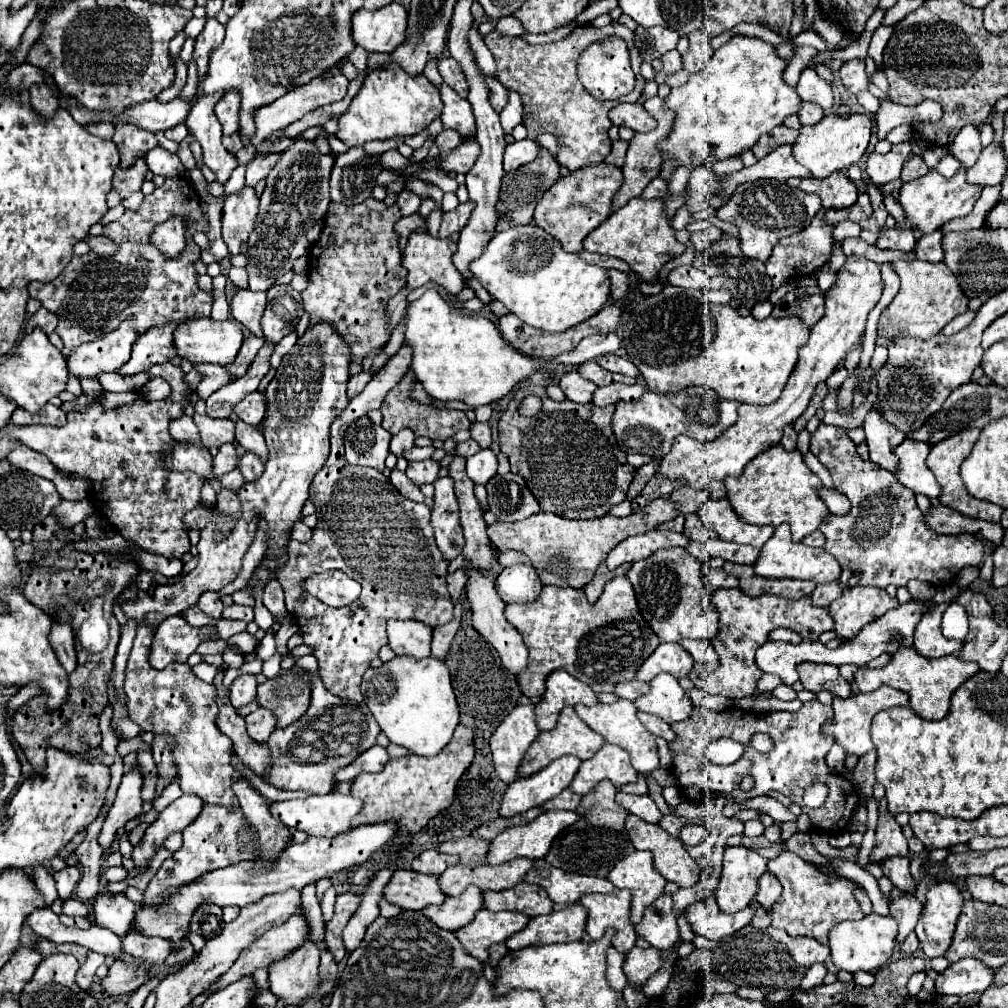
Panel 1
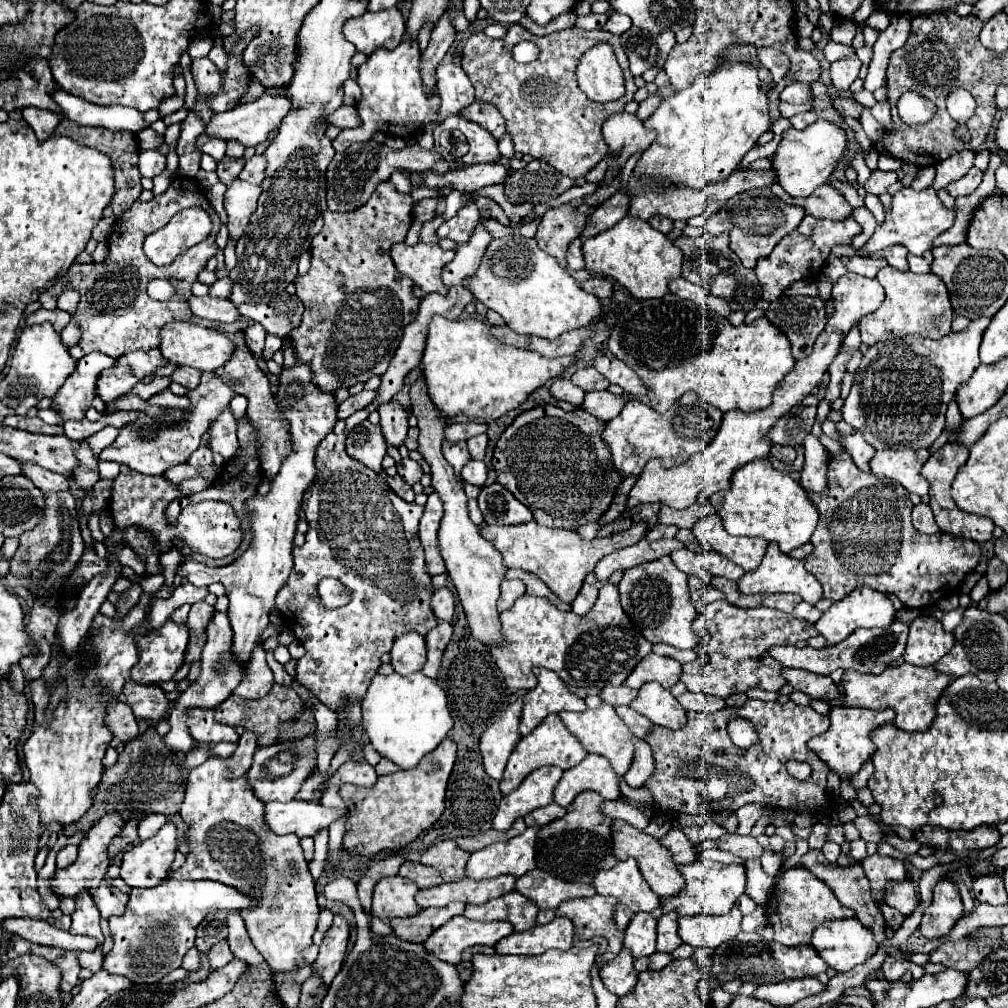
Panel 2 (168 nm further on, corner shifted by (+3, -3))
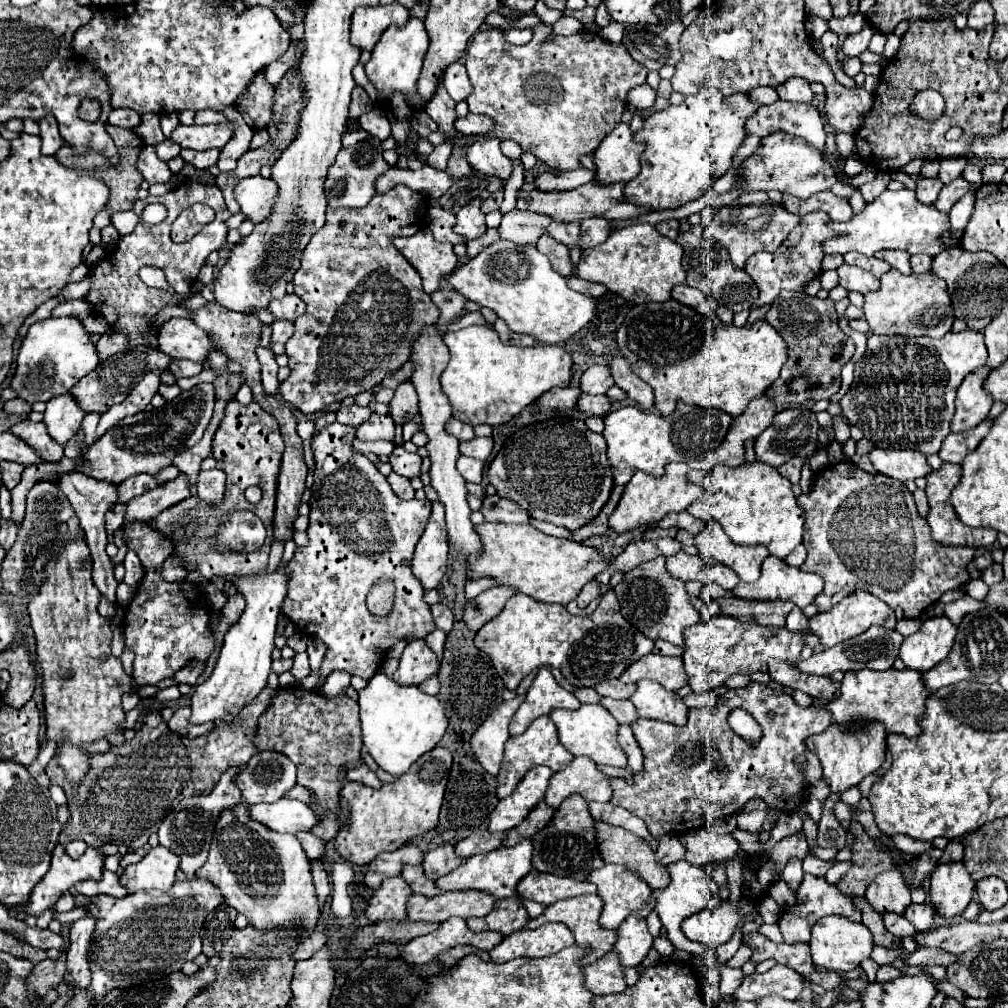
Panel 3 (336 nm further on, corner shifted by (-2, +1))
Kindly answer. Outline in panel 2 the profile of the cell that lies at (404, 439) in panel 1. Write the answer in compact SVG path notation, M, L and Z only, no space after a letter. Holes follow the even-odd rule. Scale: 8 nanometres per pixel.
M391 400L391 402L379 404L377 410L381 414L379 424L381 424L381 430L383 430L383 436L385 436L387 444L401 446L405 436L407 436L407 430L409 430L407 408L401 408L401 404L395 404L395 400Z

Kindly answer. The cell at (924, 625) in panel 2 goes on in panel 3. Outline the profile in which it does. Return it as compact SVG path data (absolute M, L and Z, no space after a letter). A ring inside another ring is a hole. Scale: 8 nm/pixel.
M946 616L928 618L916 634L904 638L900 658L908 668L926 672L948 656L954 646L954 636L956 626Z

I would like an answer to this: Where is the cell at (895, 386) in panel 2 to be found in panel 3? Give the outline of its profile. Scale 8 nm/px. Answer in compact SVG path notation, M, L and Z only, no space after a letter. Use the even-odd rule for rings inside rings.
M970 328L962 332L948 332L940 340L930 336L870 336L866 354L854 368L854 384L840 400L842 414L850 420L850 424L858 426L864 432L864 438L876 448L918 448L924 454L936 454L950 432L958 386L966 374L984 364L984 334Z

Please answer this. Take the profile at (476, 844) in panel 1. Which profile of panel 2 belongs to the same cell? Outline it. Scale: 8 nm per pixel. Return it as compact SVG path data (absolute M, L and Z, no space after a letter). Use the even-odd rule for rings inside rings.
M445 840L425 850L421 856L421 864L437 868L443 882L457 882L465 878L465 864L469 856L471 854L461 850L453 840Z

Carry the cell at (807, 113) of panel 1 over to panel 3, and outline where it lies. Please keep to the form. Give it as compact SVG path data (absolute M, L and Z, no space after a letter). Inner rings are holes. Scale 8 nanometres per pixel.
M778 100L770 106L760 106L746 126L750 134L758 134L760 138L768 136L770 132L784 130L824 150L824 122L820 112L812 104L794 104Z

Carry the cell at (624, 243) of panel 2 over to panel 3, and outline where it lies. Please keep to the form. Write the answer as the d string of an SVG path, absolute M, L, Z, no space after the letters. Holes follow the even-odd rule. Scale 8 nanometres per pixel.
M632 222L624 228L616 228L606 242L582 250L576 270L580 278L602 282L610 292L616 292L634 304L668 300L672 288L686 280L682 268L682 246L662 236L648 222Z

